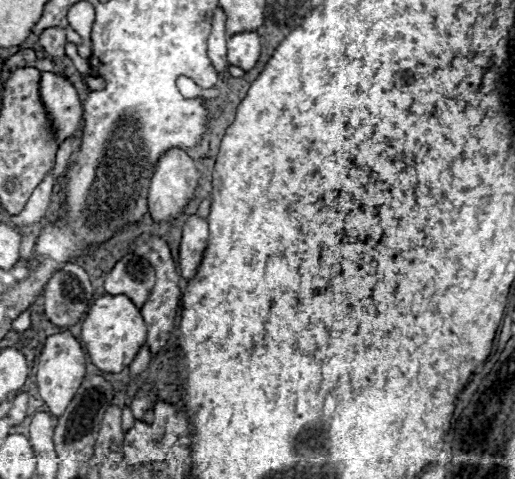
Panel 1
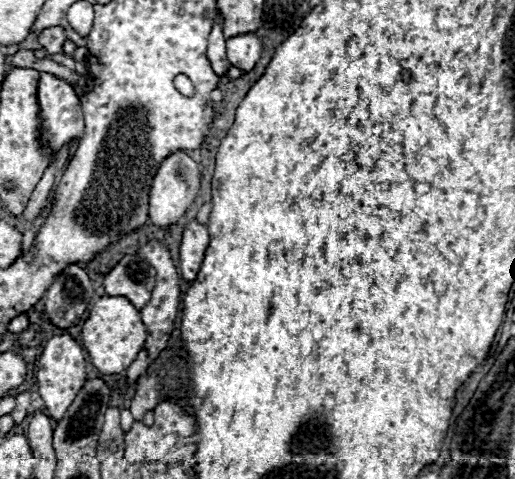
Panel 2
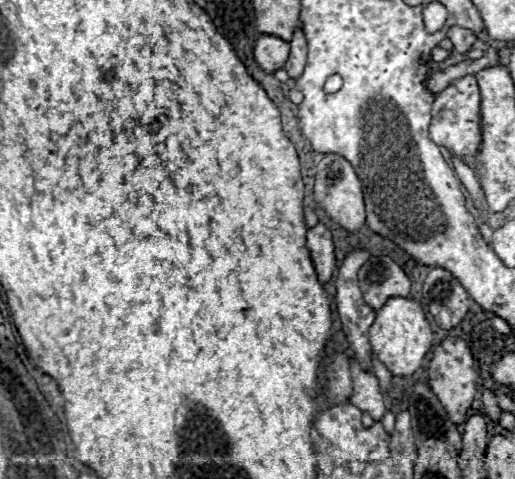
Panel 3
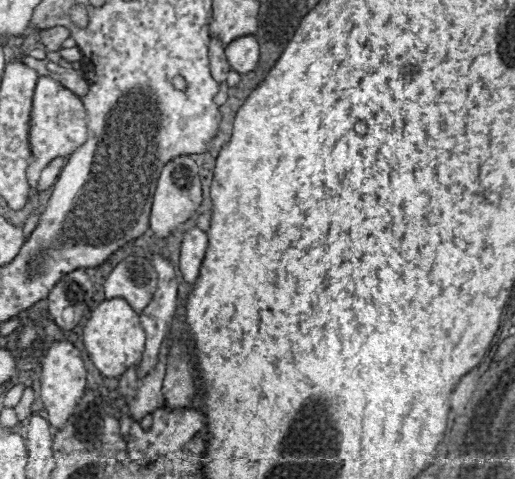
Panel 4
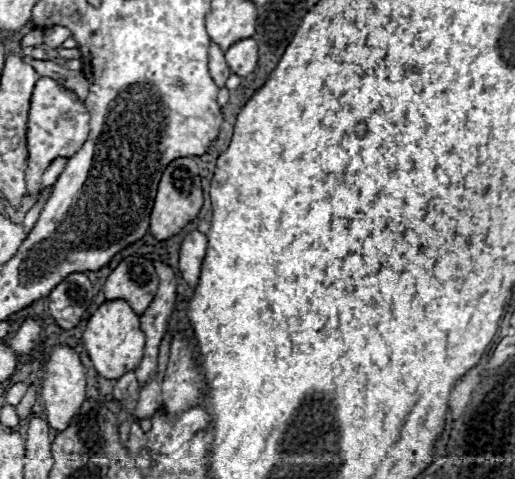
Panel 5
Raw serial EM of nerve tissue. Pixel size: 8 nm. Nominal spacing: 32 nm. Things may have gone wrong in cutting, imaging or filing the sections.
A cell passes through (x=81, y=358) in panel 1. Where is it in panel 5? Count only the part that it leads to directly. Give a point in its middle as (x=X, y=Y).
(x=64, y=386)

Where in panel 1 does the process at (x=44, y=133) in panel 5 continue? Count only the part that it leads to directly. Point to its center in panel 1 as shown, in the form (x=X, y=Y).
(x=61, y=97)

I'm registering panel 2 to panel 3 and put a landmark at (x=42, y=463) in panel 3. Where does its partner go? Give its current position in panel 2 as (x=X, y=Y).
(x=472, y=463)

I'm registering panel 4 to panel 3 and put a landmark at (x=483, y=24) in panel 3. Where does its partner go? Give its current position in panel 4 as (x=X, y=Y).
(x=31, y=24)

